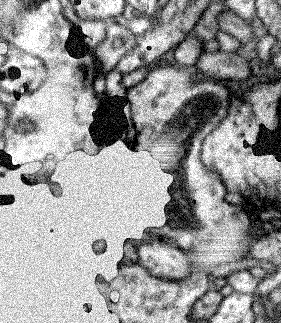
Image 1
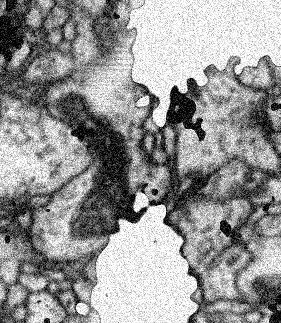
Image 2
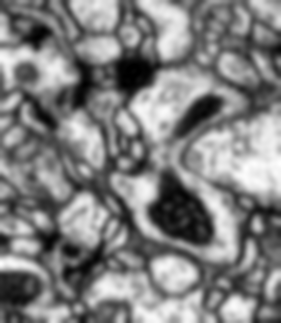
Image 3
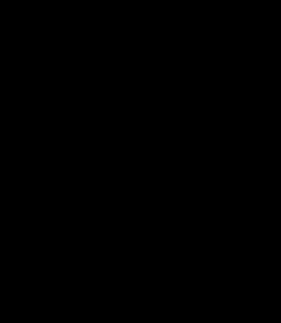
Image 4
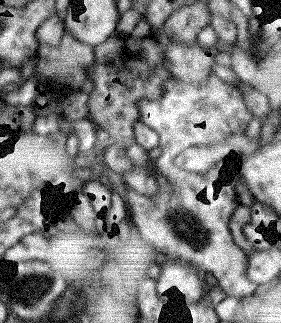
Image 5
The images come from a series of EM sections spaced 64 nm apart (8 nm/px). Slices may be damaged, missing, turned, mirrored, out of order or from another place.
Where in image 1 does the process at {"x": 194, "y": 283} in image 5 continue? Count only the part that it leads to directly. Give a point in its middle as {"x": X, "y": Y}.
{"x": 163, "y": 260}

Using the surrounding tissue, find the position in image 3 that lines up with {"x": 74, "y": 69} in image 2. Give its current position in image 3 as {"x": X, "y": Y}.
{"x": 206, "y": 69}

